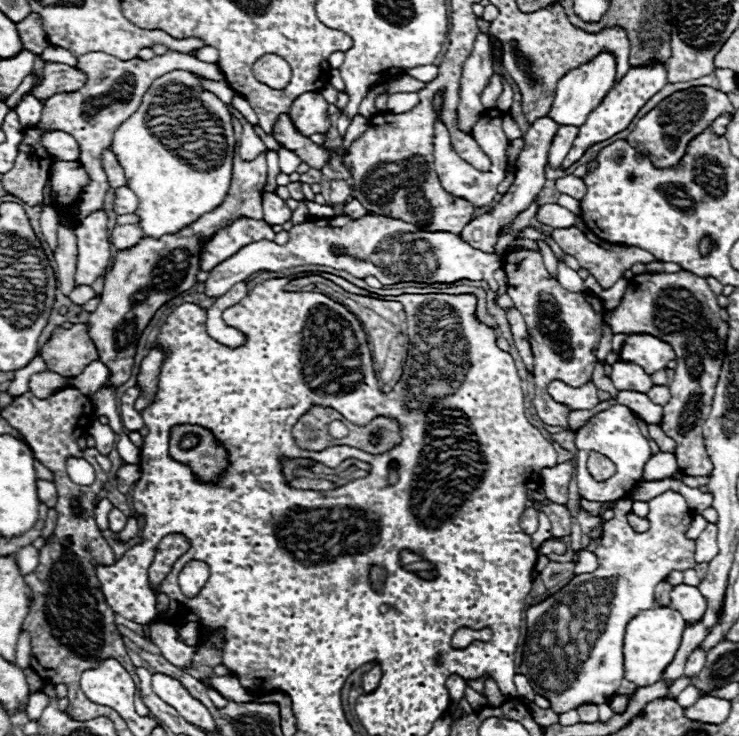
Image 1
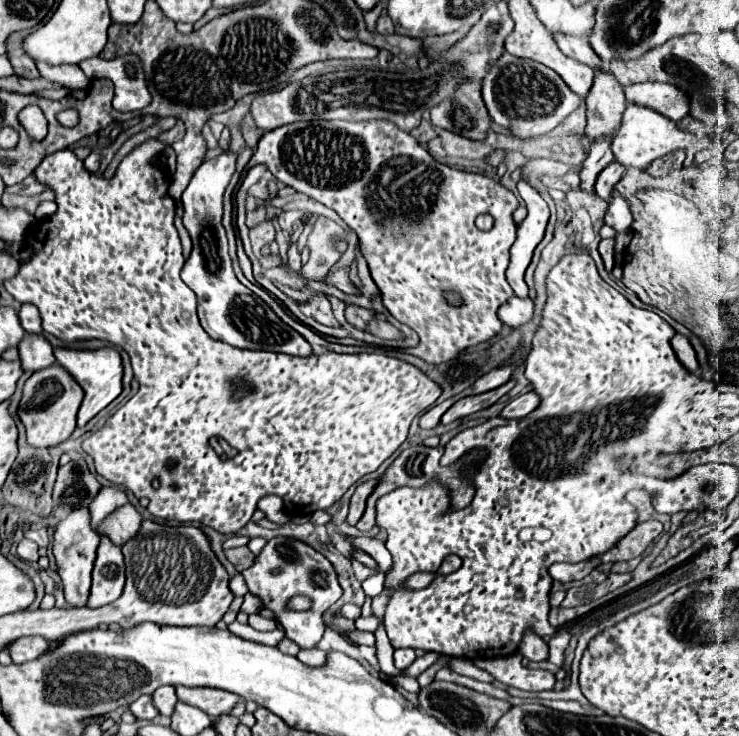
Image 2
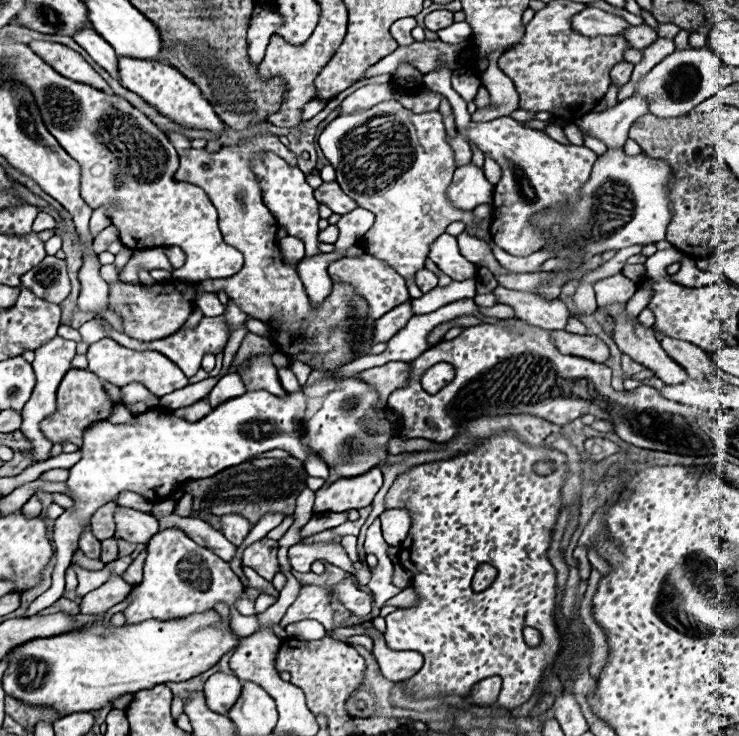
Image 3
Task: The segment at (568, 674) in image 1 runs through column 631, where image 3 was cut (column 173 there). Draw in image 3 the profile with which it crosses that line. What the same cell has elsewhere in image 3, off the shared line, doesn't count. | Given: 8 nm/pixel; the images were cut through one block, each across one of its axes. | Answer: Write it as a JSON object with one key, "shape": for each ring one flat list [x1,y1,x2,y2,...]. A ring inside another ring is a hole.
{"shape":[[167,499,154,505,152,514,155,516,159,515,170,515,174,513,176,501],[169,528,160,532,160,538,148,542,144,560,144,580,128,594,128,606,124,610,126,624,138,624,144,620,178,620,190,614,214,610,218,602,236,610,236,600,242,596,242,582,230,570,230,566,212,554,208,548,198,546,182,530]]}

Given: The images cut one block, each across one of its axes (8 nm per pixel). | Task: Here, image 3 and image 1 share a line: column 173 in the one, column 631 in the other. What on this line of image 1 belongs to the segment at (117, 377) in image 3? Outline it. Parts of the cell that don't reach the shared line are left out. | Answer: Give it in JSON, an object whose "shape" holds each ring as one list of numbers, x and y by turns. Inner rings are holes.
{"shape":[[616,362,612,368,610,380,618,390,630,390,630,392,642,392,646,394,648,388,652,388,652,378,640,368,638,364,628,362]]}

